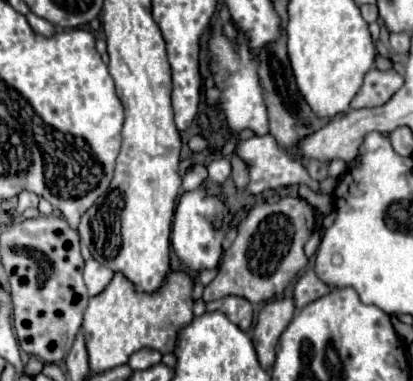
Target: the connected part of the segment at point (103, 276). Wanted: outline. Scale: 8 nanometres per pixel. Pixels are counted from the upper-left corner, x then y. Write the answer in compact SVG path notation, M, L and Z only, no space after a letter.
M88 260L86 268L84 268L84 282L88 286L88 294L90 296L98 296L102 290L106 290L106 286L112 282L114 272L102 264L98 264L96 260Z

